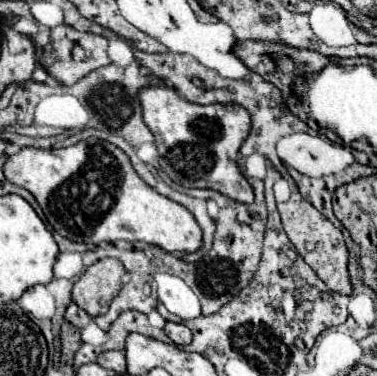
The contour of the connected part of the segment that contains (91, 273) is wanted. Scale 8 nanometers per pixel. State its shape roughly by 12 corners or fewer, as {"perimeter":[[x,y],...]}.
{"perimeter":[[104,258],[86,268],[72,300],[92,318],[122,288],[124,266]]}

